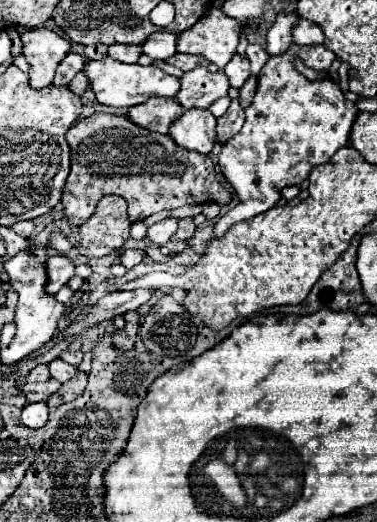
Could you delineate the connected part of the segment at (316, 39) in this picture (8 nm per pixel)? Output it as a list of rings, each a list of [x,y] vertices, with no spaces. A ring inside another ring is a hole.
[[[298,19],[292,27],[292,41],[296,45],[320,45],[324,43],[324,35],[320,27],[314,27],[314,23],[306,19]]]

